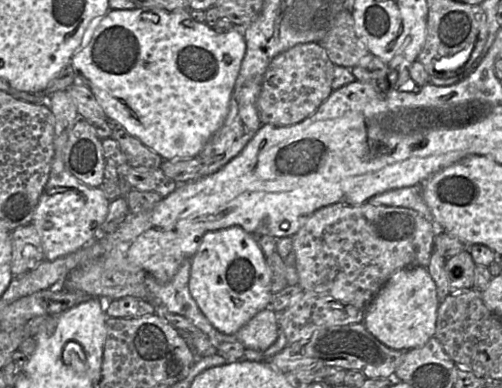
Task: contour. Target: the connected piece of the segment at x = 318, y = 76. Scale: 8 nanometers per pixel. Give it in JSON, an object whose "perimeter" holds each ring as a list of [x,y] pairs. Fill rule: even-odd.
{"perimeter":[[[319,43],[296,44],[272,59],[257,100],[262,124],[289,126],[311,116],[332,93],[335,65]]]}

